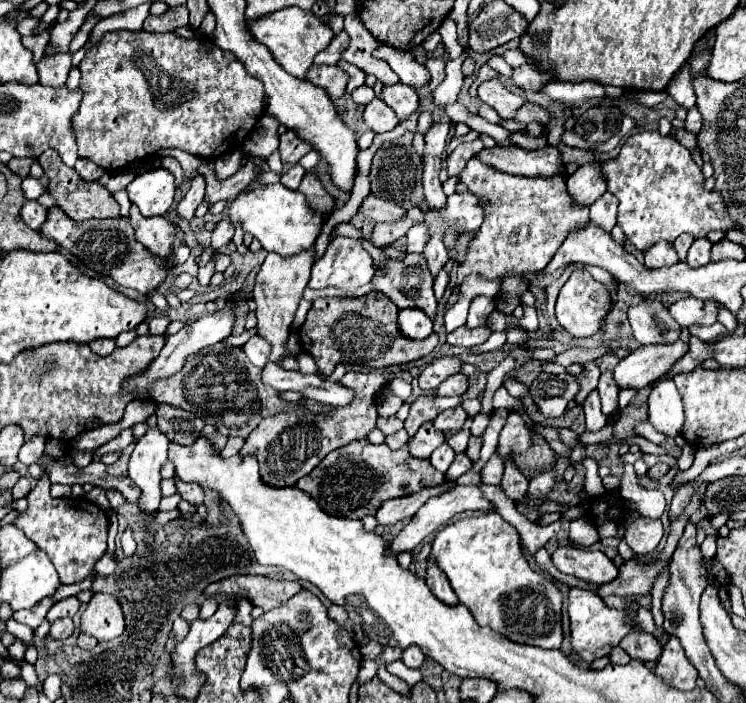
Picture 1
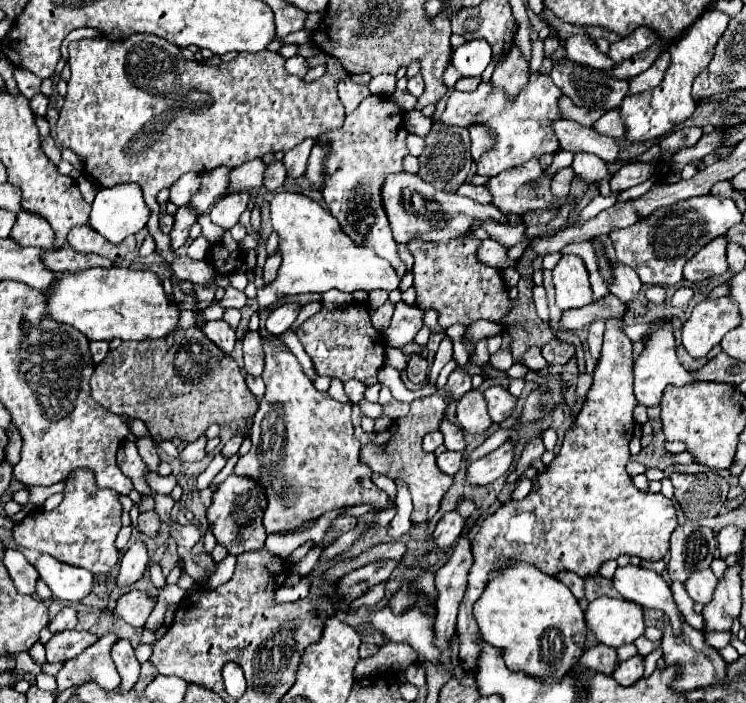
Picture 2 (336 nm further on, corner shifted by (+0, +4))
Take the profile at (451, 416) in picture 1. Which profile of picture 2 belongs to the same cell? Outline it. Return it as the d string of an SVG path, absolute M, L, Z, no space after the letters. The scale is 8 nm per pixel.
M470 390L458 400L458 412L456 412L458 424L468 432L468 434L482 434L486 428L492 424L486 402L482 398L480 390Z

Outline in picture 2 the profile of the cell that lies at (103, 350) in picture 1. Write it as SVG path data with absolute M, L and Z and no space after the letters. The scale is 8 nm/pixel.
M90 342L90 352L94 364L100 364L108 354L108 342Z

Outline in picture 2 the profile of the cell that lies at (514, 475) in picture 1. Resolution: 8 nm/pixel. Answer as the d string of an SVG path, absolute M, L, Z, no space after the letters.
M488 386L482 394L484 394L484 400L488 404L490 418L494 422L504 422L510 416L516 398L502 386Z

